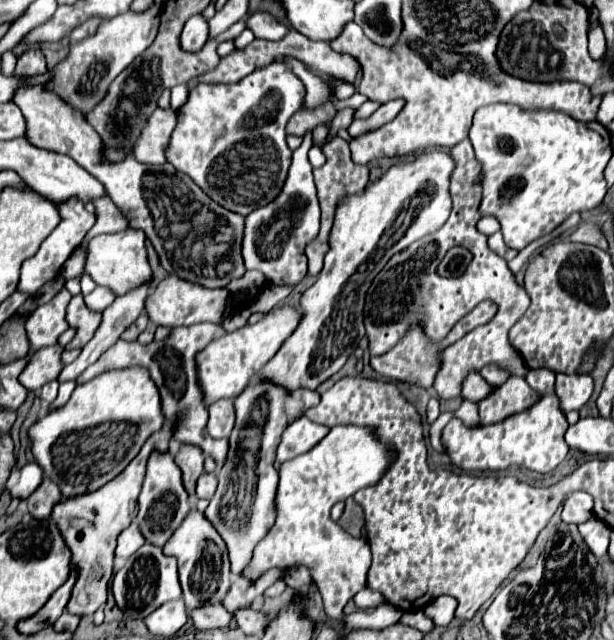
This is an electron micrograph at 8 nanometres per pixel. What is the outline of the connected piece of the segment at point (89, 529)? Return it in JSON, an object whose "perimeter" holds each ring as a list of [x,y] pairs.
{"perimeter":[[[170,420],[164,424],[162,430],[150,436],[150,440],[142,446],[140,454],[126,466],[122,474],[118,474],[114,480],[110,480],[102,490],[96,490],[94,494],[84,494],[82,498],[72,498],[58,502],[54,506],[52,520],[58,524],[58,530],[66,542],[66,546],[72,552],[72,564],[78,566],[78,582],[72,590],[70,602],[68,602],[68,612],[76,616],[84,614],[94,614],[100,606],[106,604],[106,592],[108,592],[108,582],[112,578],[112,562],[114,562],[114,548],[116,548],[116,538],[118,534],[128,528],[136,514],[136,500],[142,488],[144,472],[146,472],[146,462],[148,456],[154,448],[168,448],[170,438],[174,434],[176,422]]]}

